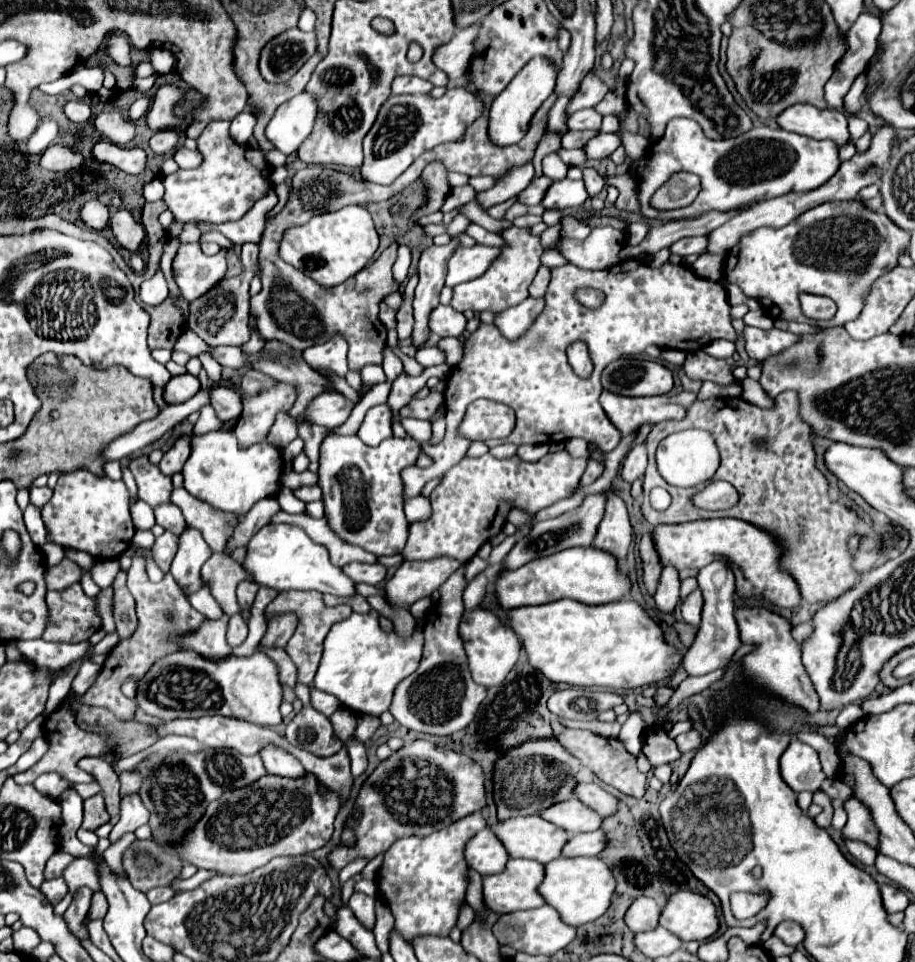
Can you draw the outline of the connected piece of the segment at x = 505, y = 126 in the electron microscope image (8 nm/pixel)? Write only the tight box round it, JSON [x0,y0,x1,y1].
[488,57,556,147]

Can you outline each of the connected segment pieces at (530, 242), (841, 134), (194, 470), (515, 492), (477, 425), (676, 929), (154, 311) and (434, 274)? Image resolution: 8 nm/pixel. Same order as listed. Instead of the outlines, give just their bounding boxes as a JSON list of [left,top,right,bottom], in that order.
[[452,227,542,313],[776,105,850,147],[182,431,282,515],[402,451,586,563],[460,399,516,441],[660,891,720,943],[142,303,184,349],[412,237,458,349]]

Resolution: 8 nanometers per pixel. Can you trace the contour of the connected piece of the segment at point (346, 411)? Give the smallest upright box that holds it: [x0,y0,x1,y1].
[306,393,356,429]

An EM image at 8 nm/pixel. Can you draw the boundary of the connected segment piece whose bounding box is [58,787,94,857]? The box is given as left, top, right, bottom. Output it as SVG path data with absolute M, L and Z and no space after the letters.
M74 787L66 789L60 799L58 799L62 808L61 820L62 826L59 828L62 851L72 853L76 857L90 857L94 851L92 847L84 845L78 841L76 831L81 827L83 821L83 799L74 791Z

